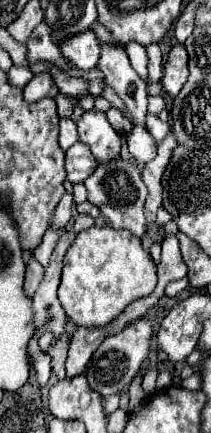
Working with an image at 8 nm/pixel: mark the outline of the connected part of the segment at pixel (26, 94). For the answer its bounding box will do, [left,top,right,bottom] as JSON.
[23,73,61,103]

